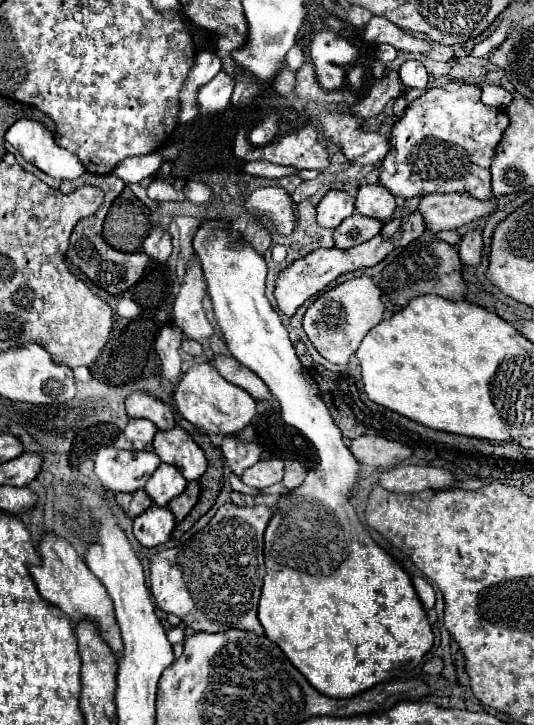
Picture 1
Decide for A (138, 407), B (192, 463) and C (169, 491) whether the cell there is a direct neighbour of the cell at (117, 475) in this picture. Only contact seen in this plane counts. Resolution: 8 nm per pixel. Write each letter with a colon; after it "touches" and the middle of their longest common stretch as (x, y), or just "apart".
A: apart
B: touches (157, 455)
C: touches (151, 475)

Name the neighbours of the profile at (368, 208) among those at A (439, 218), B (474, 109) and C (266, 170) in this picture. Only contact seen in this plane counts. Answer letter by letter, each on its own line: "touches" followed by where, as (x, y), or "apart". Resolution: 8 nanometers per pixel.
A: apart
B: touches (388, 190)
C: apart

